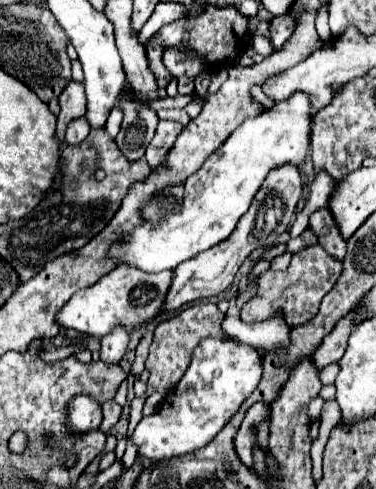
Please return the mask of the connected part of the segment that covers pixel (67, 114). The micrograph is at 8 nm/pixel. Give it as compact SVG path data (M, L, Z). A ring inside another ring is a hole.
M70 82L62 94L60 94L60 114L58 114L58 130L56 136L60 142L64 142L64 132L68 126L68 120L74 120L76 116L84 116L86 112L86 94L84 94L84 84L80 82Z

